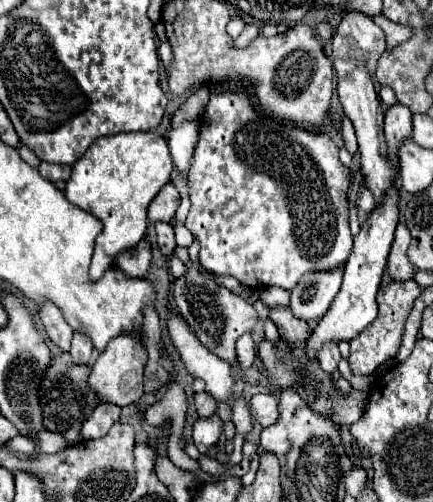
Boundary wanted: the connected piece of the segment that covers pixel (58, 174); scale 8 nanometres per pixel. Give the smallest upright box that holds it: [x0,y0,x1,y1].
[39,162,71,182]

